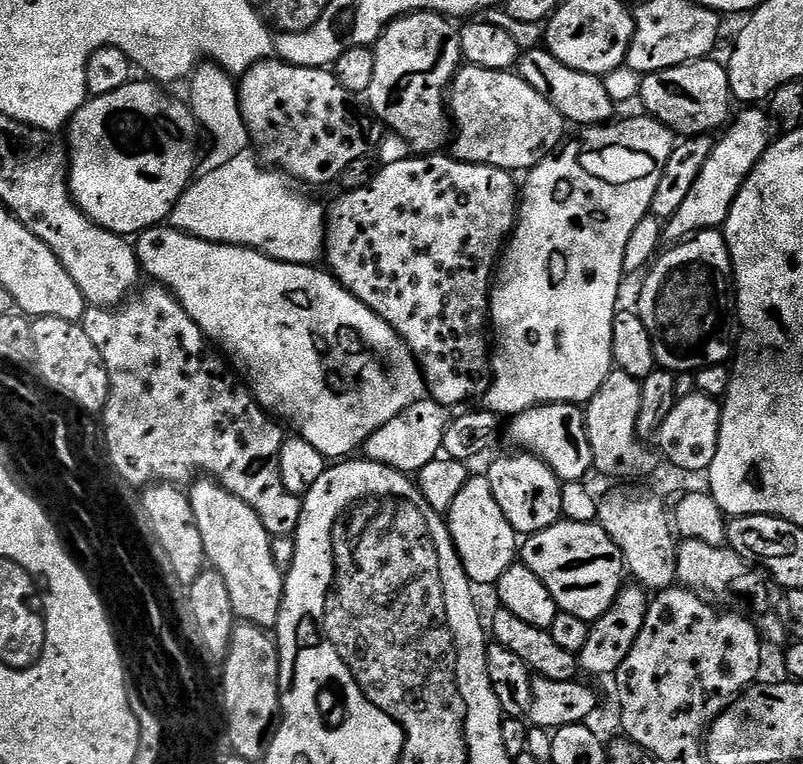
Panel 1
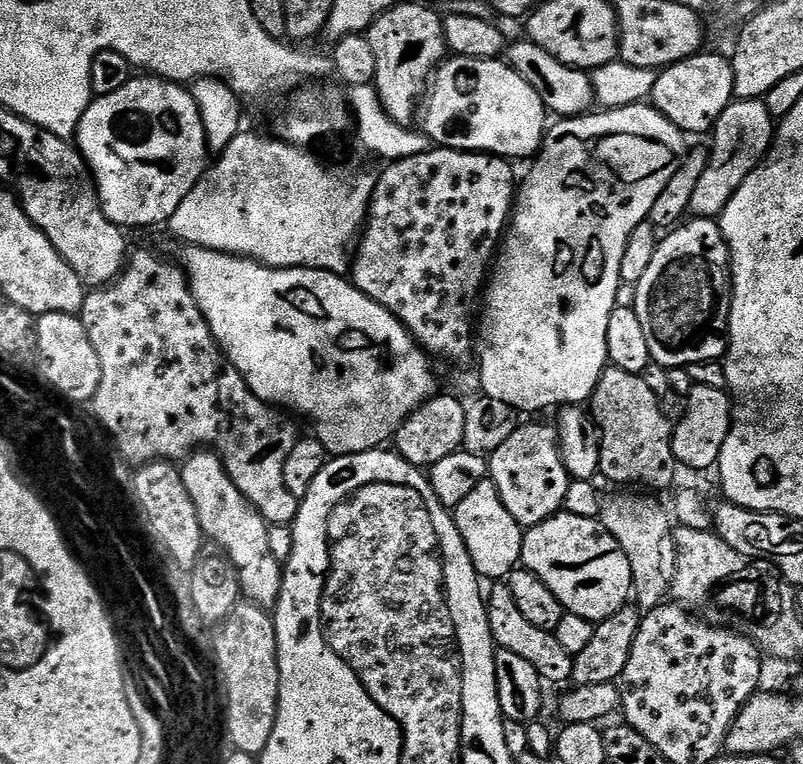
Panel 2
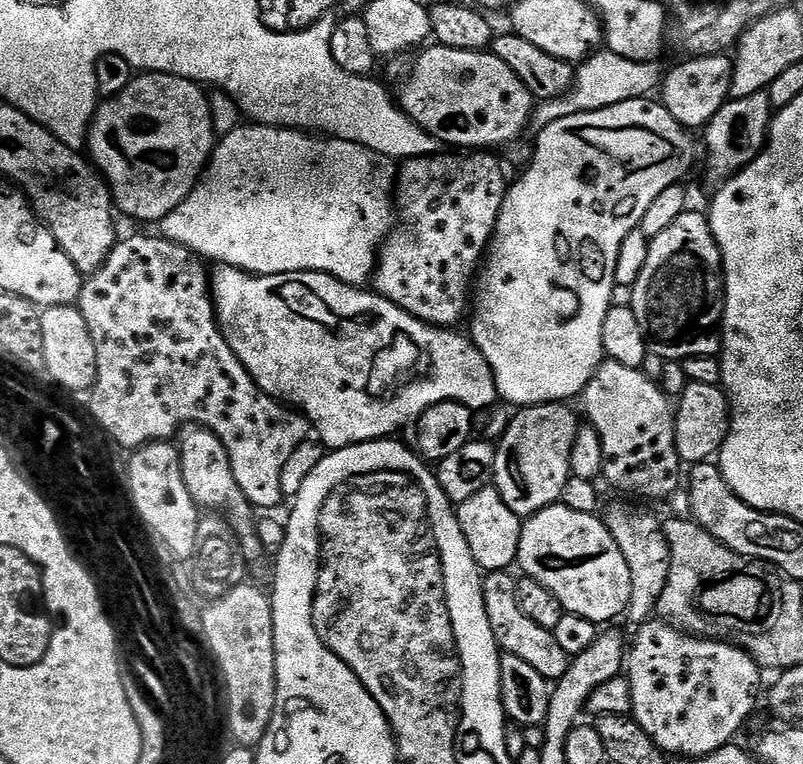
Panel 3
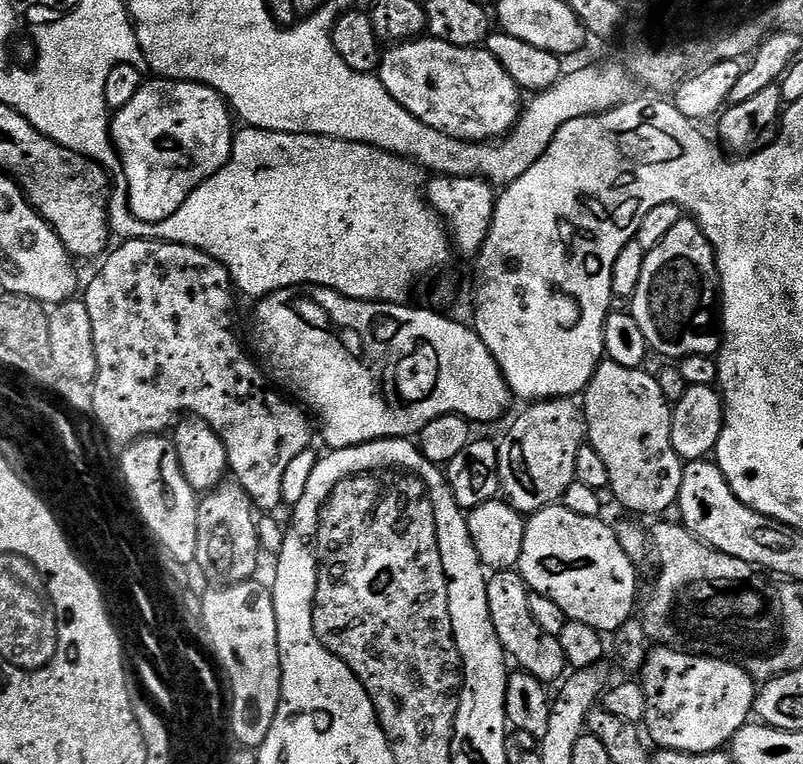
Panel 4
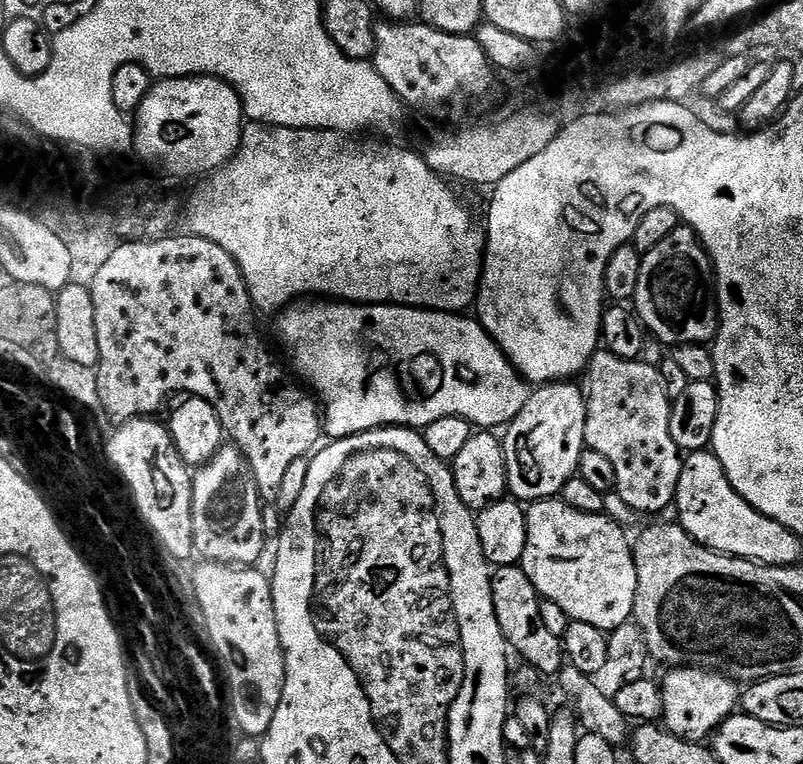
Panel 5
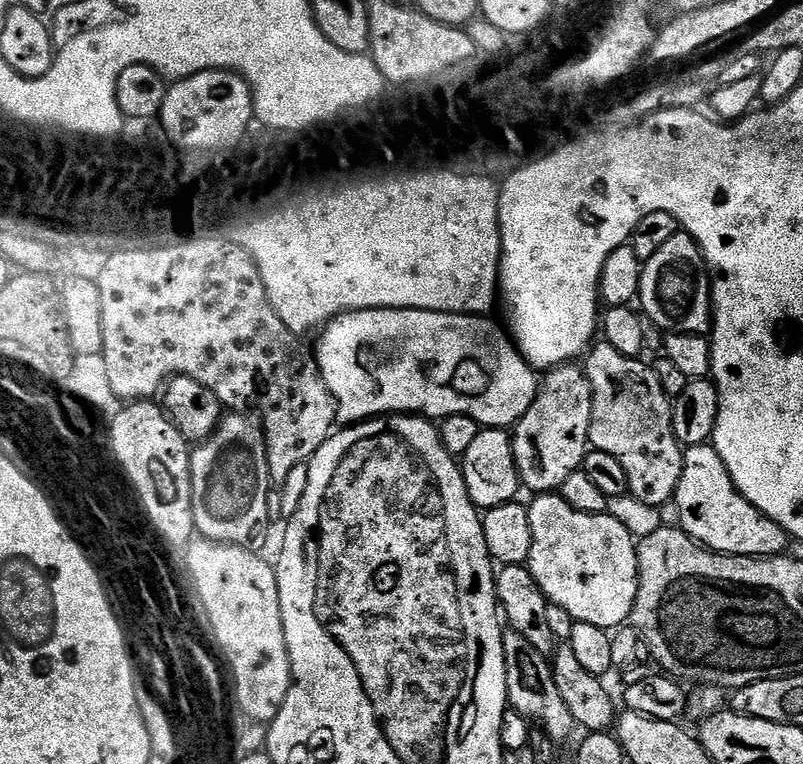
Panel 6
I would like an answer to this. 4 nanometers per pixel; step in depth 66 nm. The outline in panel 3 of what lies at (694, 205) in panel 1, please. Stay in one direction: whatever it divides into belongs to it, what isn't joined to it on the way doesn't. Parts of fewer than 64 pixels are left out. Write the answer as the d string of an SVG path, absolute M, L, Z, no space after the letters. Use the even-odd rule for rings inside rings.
M767 91L755 92L737 100L729 99L727 104L723 104L702 132L708 143L709 178L715 182L731 180L747 164L757 160L768 142L773 119L774 109Z

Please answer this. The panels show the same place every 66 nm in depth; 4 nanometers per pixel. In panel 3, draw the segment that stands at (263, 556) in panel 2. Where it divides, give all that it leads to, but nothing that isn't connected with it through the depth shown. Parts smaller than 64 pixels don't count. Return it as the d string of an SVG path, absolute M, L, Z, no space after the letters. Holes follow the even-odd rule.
M189 426L179 433L178 447L182 478L186 482L186 490L190 490L197 506L216 514L223 514L236 532L236 538L245 553L260 552L262 541L257 536L257 521L252 520L254 509L234 478L226 446L222 446L219 438L208 428Z

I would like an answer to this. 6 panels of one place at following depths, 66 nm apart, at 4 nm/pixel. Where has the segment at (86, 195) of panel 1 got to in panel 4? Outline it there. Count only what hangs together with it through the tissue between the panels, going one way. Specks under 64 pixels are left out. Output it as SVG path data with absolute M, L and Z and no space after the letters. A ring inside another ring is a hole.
M192 80L149 81L110 120L112 143L128 183L128 204L145 226L170 218L203 180L226 166L234 135L234 113L215 89Z

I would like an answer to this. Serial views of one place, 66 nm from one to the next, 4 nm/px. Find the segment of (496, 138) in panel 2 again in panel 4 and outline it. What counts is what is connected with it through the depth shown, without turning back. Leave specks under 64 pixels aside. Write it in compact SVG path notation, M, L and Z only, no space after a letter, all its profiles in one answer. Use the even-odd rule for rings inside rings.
M428 34L423 38L408 38L396 42L392 49L381 55L378 75L382 86L406 109L411 116L426 126L459 140L489 140L505 135L516 124L522 111L522 90L506 74L506 70L488 52L487 47L463 48Z

